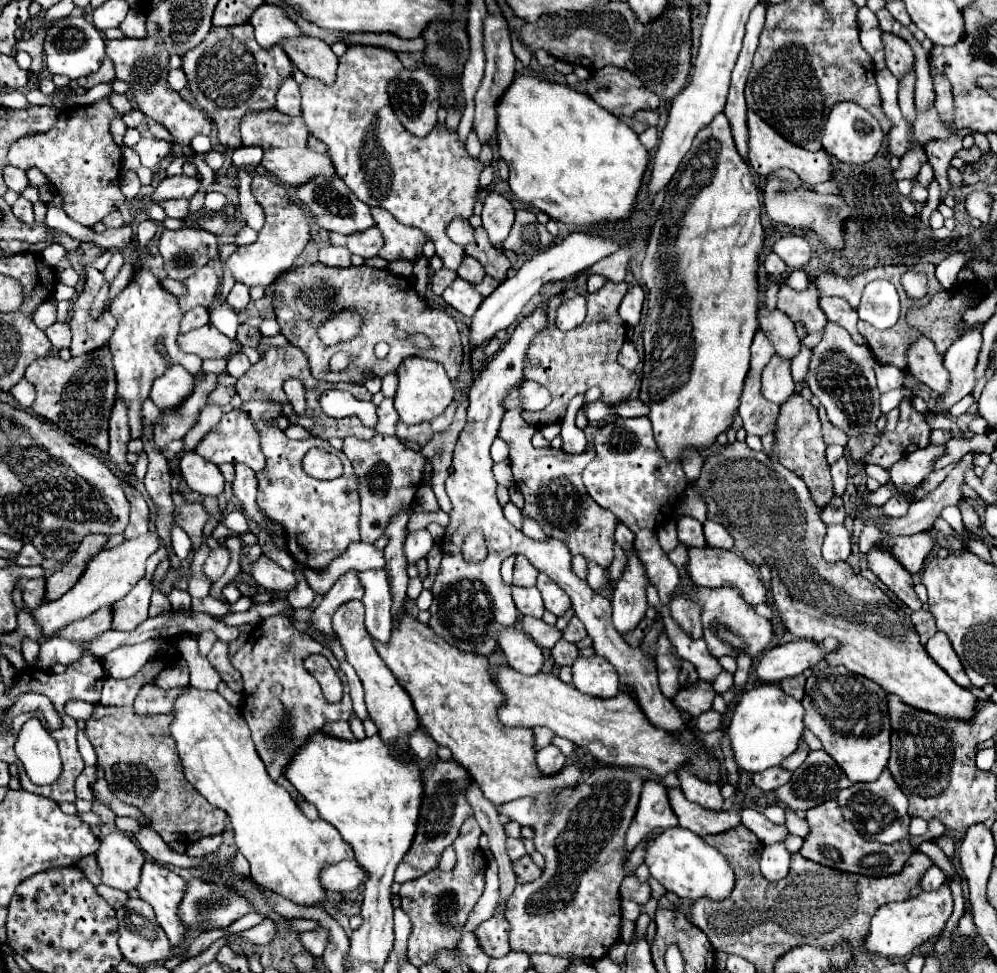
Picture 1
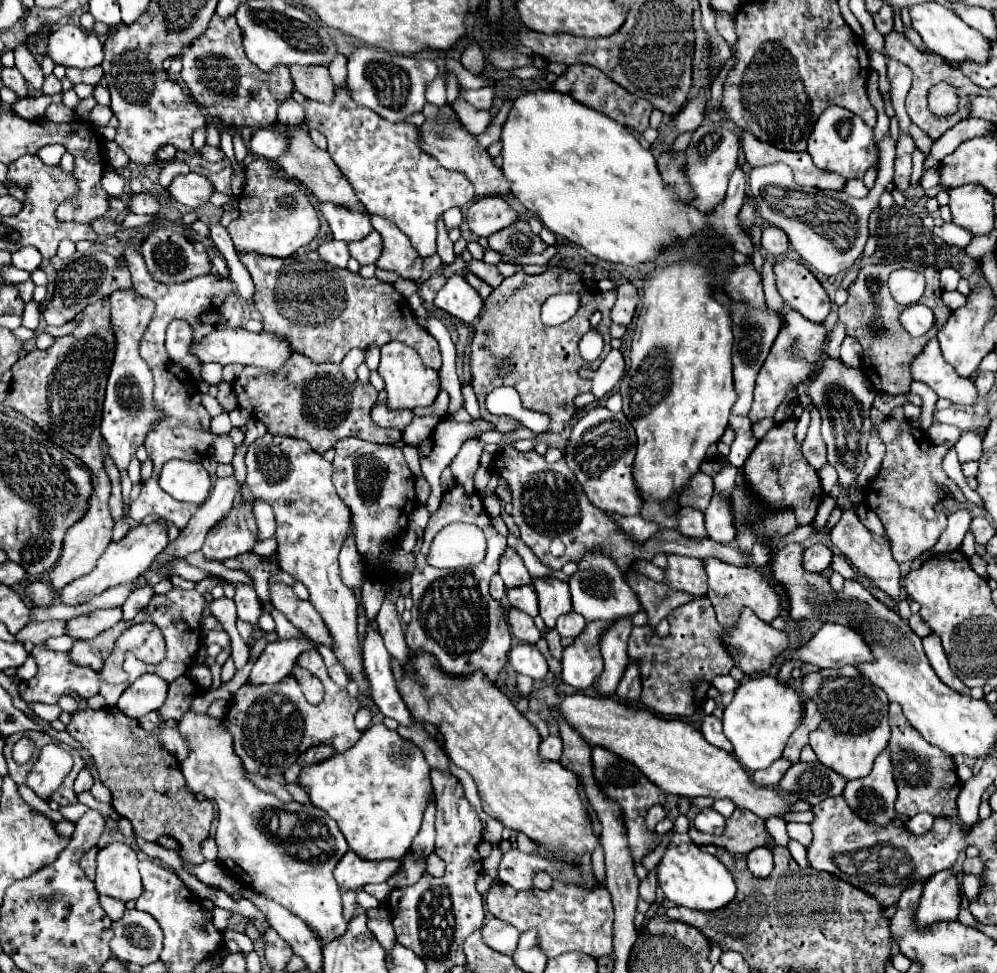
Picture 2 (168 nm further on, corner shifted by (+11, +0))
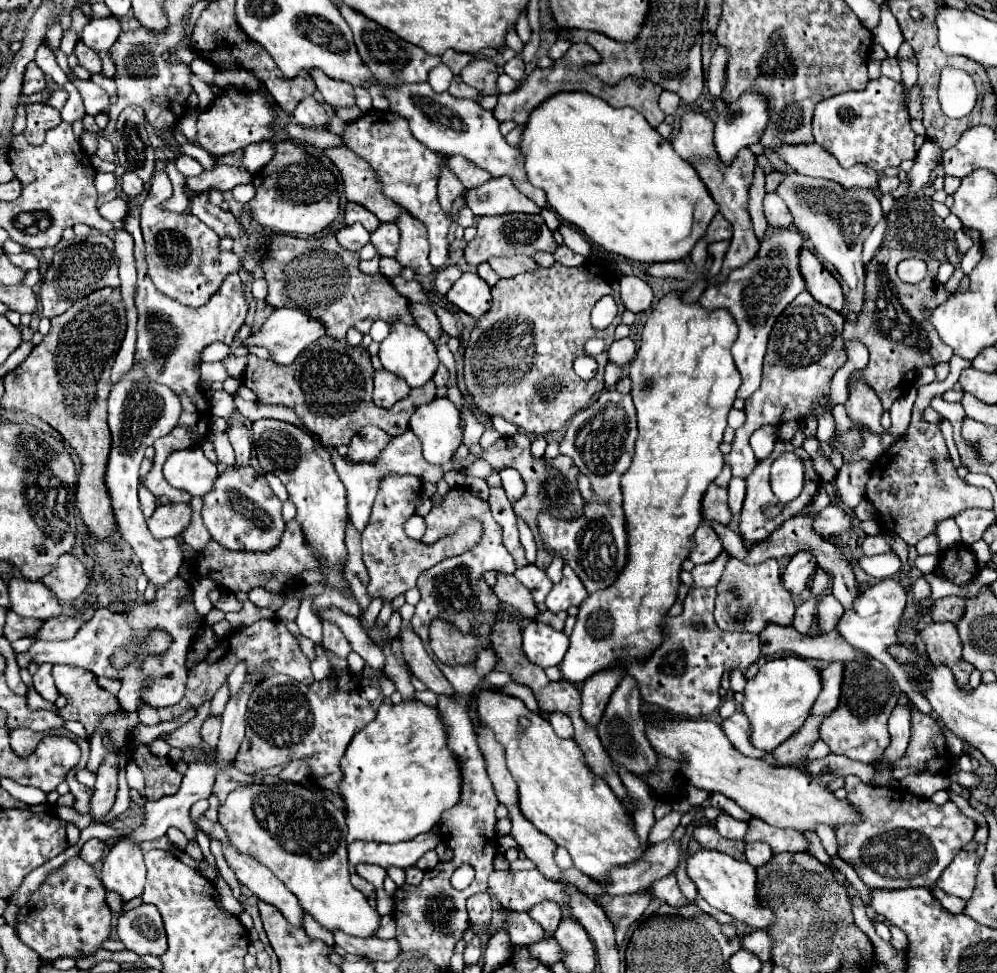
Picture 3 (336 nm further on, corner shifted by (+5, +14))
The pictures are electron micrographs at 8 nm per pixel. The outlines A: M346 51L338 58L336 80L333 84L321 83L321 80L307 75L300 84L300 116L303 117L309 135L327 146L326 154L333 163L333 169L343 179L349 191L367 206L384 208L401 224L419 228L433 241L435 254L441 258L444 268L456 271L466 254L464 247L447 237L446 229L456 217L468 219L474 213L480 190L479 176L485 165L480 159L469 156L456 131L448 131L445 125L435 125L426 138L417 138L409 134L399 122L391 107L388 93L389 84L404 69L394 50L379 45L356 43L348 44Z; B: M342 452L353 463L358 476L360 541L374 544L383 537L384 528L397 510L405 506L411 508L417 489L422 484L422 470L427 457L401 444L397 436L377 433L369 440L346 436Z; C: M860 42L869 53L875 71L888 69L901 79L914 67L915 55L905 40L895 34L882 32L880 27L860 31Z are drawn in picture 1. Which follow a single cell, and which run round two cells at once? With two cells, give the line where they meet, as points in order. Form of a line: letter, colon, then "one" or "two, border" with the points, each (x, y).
A: one
B: one
C: two, border (882, 32), (880, 40), (882, 42), (883, 59), (886, 68)

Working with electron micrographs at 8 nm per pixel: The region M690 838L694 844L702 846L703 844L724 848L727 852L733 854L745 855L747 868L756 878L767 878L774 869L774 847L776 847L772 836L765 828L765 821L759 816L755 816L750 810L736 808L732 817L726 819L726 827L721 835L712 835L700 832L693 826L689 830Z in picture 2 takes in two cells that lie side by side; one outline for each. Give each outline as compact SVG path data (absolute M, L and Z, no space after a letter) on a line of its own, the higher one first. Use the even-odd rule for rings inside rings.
M736 808L732 817L726 819L726 827L721 835L700 832L693 826L689 830L694 844L724 848L733 854L748 854L758 847L776 847L772 836L765 828L765 821L750 810Z
M758 847L745 854L749 872L756 878L767 878L774 869L774 848Z

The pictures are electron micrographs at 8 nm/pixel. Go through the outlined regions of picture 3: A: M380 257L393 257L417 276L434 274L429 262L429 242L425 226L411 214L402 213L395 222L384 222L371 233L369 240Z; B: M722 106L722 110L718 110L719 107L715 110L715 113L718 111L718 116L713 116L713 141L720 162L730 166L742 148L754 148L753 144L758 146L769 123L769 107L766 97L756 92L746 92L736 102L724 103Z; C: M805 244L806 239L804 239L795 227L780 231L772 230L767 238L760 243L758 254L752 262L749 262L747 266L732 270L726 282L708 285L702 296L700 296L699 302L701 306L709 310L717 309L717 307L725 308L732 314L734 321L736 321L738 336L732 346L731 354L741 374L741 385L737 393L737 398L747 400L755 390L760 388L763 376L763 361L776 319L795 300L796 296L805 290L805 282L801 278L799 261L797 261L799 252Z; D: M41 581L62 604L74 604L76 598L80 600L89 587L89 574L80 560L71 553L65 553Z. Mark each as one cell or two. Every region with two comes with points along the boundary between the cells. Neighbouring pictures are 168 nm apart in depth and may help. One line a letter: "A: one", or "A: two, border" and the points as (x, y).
A: two, border (395, 223), (398, 228), (399, 242), (394, 256)
B: one
C: one
D: one

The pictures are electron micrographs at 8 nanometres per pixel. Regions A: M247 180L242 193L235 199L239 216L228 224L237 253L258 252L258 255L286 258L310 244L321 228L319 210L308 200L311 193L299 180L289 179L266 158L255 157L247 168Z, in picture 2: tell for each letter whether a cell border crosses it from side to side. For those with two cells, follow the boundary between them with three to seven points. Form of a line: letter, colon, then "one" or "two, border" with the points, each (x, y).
A: one

